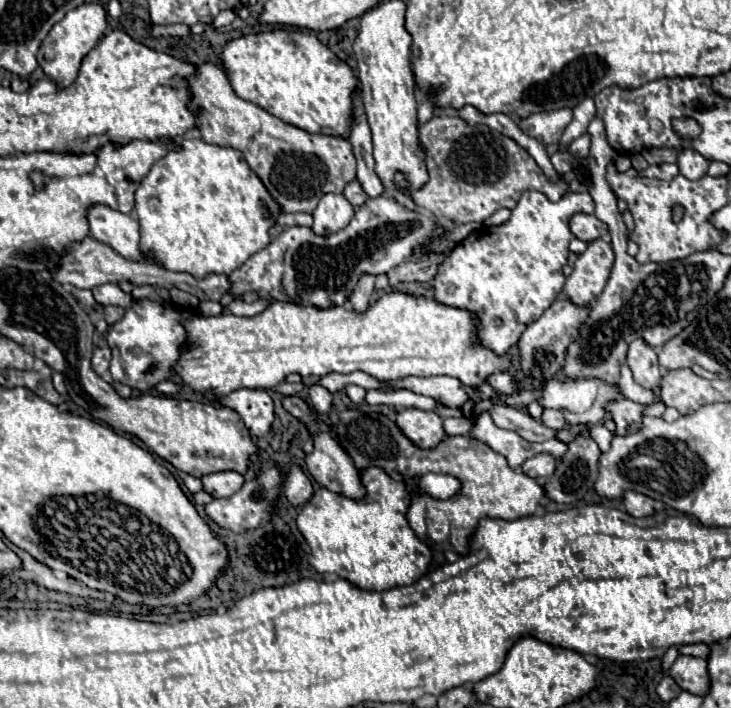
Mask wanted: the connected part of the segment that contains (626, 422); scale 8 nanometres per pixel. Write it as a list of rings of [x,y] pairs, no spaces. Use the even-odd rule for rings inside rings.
[[[616,398],[616,402],[608,402],[608,414],[616,422],[618,434],[630,434],[640,428],[642,418],[642,404],[636,404],[628,398]]]

